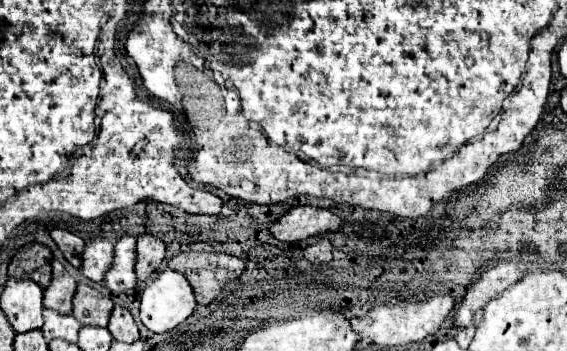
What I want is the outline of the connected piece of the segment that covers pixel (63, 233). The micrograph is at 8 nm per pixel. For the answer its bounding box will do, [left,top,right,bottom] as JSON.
[49,228,85,268]

